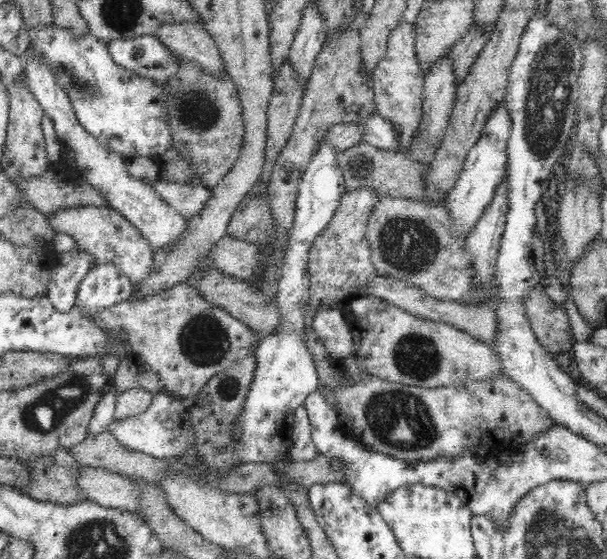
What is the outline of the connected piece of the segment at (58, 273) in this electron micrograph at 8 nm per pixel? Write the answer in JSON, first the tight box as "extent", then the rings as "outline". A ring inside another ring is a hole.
{"extent":[47,247,97,312],"outline":[[[78,247],[72,252],[62,252],[59,263],[50,270],[51,281],[47,293],[50,303],[59,312],[70,312],[76,304],[78,284],[86,278],[86,273],[94,268],[97,262]]]}

